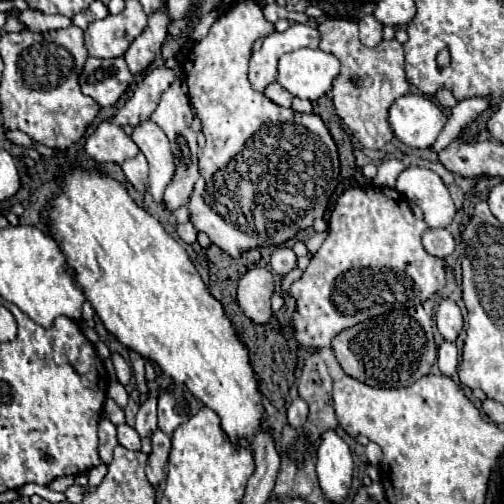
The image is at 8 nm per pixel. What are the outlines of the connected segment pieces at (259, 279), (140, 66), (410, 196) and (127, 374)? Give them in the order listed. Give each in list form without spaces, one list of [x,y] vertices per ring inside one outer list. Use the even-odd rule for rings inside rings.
[[[261,265],[249,269],[237,287],[237,303],[245,317],[253,323],[267,323],[271,317],[271,295],[275,291],[275,277]]]
[[[161,5],[159,11],[149,15],[145,31],[133,39],[129,51],[125,53],[125,61],[127,61],[131,73],[139,73],[153,63],[153,59],[157,57],[157,53],[161,51],[161,45],[165,41],[167,23],[169,23],[167,5]]]
[[[407,167],[405,171],[399,173],[395,189],[399,193],[403,193],[407,197],[407,201],[411,201],[411,203],[421,207],[429,227],[433,227],[433,229],[437,229],[437,227],[449,227],[449,223],[453,221],[455,203],[453,203],[453,199],[449,195],[447,187],[443,185],[441,177],[437,173],[433,173],[431,169],[425,169],[425,167]]]
[[[113,353],[111,359],[113,359],[113,365],[115,365],[115,373],[117,373],[119,383],[123,387],[127,387],[129,385],[129,379],[131,379],[131,367],[129,367],[129,363],[119,353]]]

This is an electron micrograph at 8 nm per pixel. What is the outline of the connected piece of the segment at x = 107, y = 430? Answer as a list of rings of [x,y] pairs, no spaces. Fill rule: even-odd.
[[[101,419],[99,421],[99,459],[109,465],[109,461],[113,459],[113,449],[117,445],[117,439],[115,439],[115,425],[109,421],[109,419]]]

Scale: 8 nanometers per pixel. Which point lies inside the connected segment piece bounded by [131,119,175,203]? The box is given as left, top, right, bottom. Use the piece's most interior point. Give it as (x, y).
(149, 137)

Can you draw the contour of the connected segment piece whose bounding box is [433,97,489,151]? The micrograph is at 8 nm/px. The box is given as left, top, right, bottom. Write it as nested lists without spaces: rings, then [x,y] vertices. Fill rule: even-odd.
[[[473,97],[473,99],[463,99],[459,101],[453,109],[451,109],[451,117],[447,121],[447,125],[443,127],[443,131],[439,133],[435,145],[433,145],[433,151],[441,151],[445,149],[457,135],[459,131],[469,123],[473,121],[479,113],[483,113],[485,109],[489,107],[489,103],[481,97]]]

